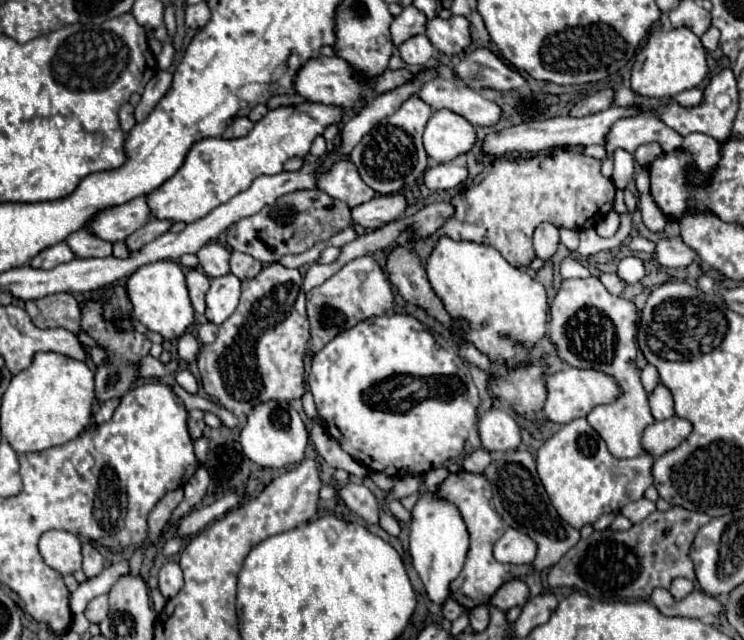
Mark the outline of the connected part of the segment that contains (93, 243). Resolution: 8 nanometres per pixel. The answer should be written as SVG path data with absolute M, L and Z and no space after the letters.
M77 230L65 238L65 244L73 248L75 258L107 258L111 256L111 244L91 236L87 230Z

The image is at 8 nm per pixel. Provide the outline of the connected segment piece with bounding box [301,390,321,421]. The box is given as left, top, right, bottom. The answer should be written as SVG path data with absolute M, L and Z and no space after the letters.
M306 390L305 393L303 394L302 398L302 406L303 406L303 410L305 412L305 414L314 420L320 421L320 417L318 415L314 400L313 400L313 396L310 392L310 390Z

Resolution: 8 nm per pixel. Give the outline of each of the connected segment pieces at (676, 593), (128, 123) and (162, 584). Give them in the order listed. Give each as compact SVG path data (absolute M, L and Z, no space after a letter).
M675 578L675 580L671 582L669 592L673 594L675 600L681 600L681 598L685 598L689 592L693 592L693 588L695 588L695 584L693 584L691 580L687 580L687 578Z
M125 104L119 112L119 120L121 120L121 128L125 132L129 132L133 126L135 126L135 116L133 116L133 106L131 104Z
M167 562L159 570L159 590L165 600L173 598L183 588L183 572L177 562Z

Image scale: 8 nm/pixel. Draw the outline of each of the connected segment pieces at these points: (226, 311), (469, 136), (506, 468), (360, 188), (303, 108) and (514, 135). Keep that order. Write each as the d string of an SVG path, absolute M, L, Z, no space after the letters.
M227 274L211 280L211 288L207 292L207 310L205 316L213 324L225 322L237 308L241 296L241 282L237 276Z
M437 110L425 126L423 144L435 162L451 162L471 150L475 128L451 110Z
M515 450L515 452L495 452L493 454L493 462L489 468L485 468L483 472L493 488L493 500L495 500L495 508L497 512L503 516L503 520L511 526L511 528L519 528L521 532L525 532L527 536L531 536L539 550L537 550L537 560L533 564L533 568L537 572L541 572L543 568L551 568L553 564L557 564L557 560L569 550L573 548L573 544L577 544L579 540L579 530L575 530L573 526L569 526L559 518L557 510L551 506L549 496L537 476L535 470L535 460L527 450Z
M347 160L337 162L327 174L321 176L319 190L327 192L331 198L347 202L349 208L355 208L375 196L375 192L361 180L357 168Z
M305 102L299 106L277 108L271 110L263 120L255 124L255 128L235 140L223 138L205 138L187 152L183 166L157 190L147 196L147 204L151 210L151 220L171 220L171 222L195 222L209 214L219 204L225 204L235 194L247 190L251 182L261 174L279 174L287 158L299 156L305 158L309 154L311 142L315 136L323 134L329 124L339 124L343 116L341 108Z
M611 106L599 114L591 114L591 116L583 116L583 118L571 118L571 116L561 116L561 118L549 118L549 120L531 120L531 122L521 122L517 126L511 128L503 128L499 132L487 134L481 140L481 152L485 156L493 156L493 158L501 158L507 154L517 154L517 152L529 152L529 154L537 154L541 150L549 150L555 146L589 146L589 144L603 144L605 134L609 132L609 128L615 124L615 120L623 118L623 116L635 116L639 114L637 108L619 108L619 106Z

